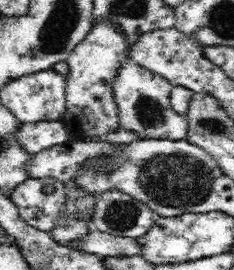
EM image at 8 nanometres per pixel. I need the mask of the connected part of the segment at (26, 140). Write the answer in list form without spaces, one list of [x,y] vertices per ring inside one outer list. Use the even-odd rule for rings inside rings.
[[[44,119],[37,123],[22,124],[22,132],[18,134],[28,151],[36,154],[45,148],[69,141],[70,132],[62,121]]]

